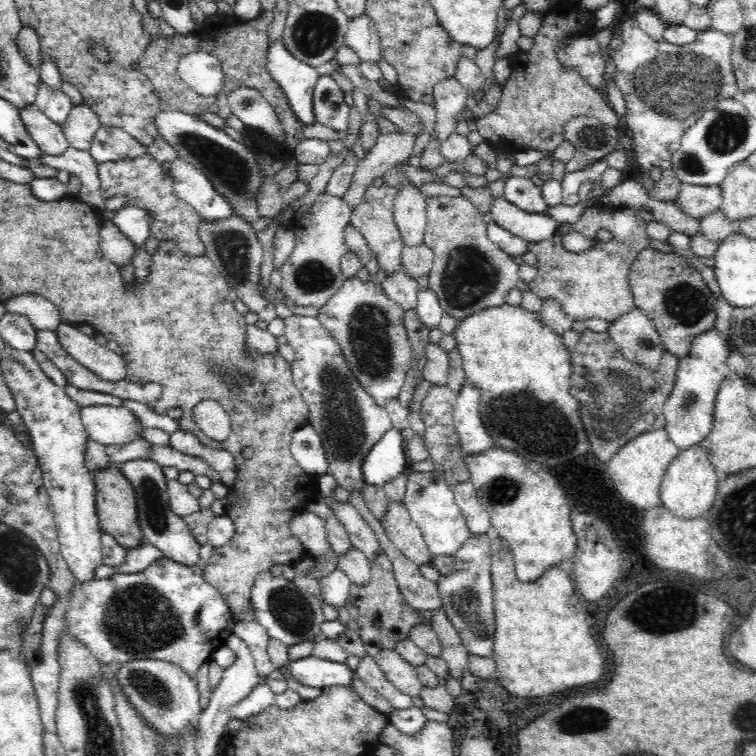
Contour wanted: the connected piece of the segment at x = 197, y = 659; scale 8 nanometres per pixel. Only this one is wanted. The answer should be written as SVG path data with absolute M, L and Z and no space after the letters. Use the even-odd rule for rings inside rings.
M200 545L198 560L192 566L162 557L134 574L114 573L106 579L79 583L74 596L57 600L43 620L40 664L31 669L32 684L39 702L41 721L46 732L57 736L57 689L59 684L58 636L65 628L90 649L101 665L117 665L157 658L179 666L194 676L211 654L233 633L235 623L220 592L206 584L202 568L214 547Z

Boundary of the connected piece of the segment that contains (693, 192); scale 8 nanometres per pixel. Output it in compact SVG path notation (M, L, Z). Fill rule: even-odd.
M682 183L675 204L683 208L687 214L701 219L709 212L722 206L722 191L718 186L702 186L701 184Z

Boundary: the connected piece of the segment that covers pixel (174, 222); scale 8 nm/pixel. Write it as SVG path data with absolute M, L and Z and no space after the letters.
M150 153L134 158L120 158L116 162L97 164L96 172L101 182L101 193L104 200L116 195L122 195L126 202L122 207L140 208L150 215L150 234L158 241L171 240L180 250L190 256L205 254L205 246L199 235L201 222L198 213L192 206L174 195L172 188L173 178L168 169Z

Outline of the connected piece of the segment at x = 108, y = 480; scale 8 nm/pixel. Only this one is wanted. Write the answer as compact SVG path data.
M110 465L93 473L96 516L101 532L111 534L120 546L134 548L143 541L142 531L136 522L136 495L130 481L122 475L121 466Z

